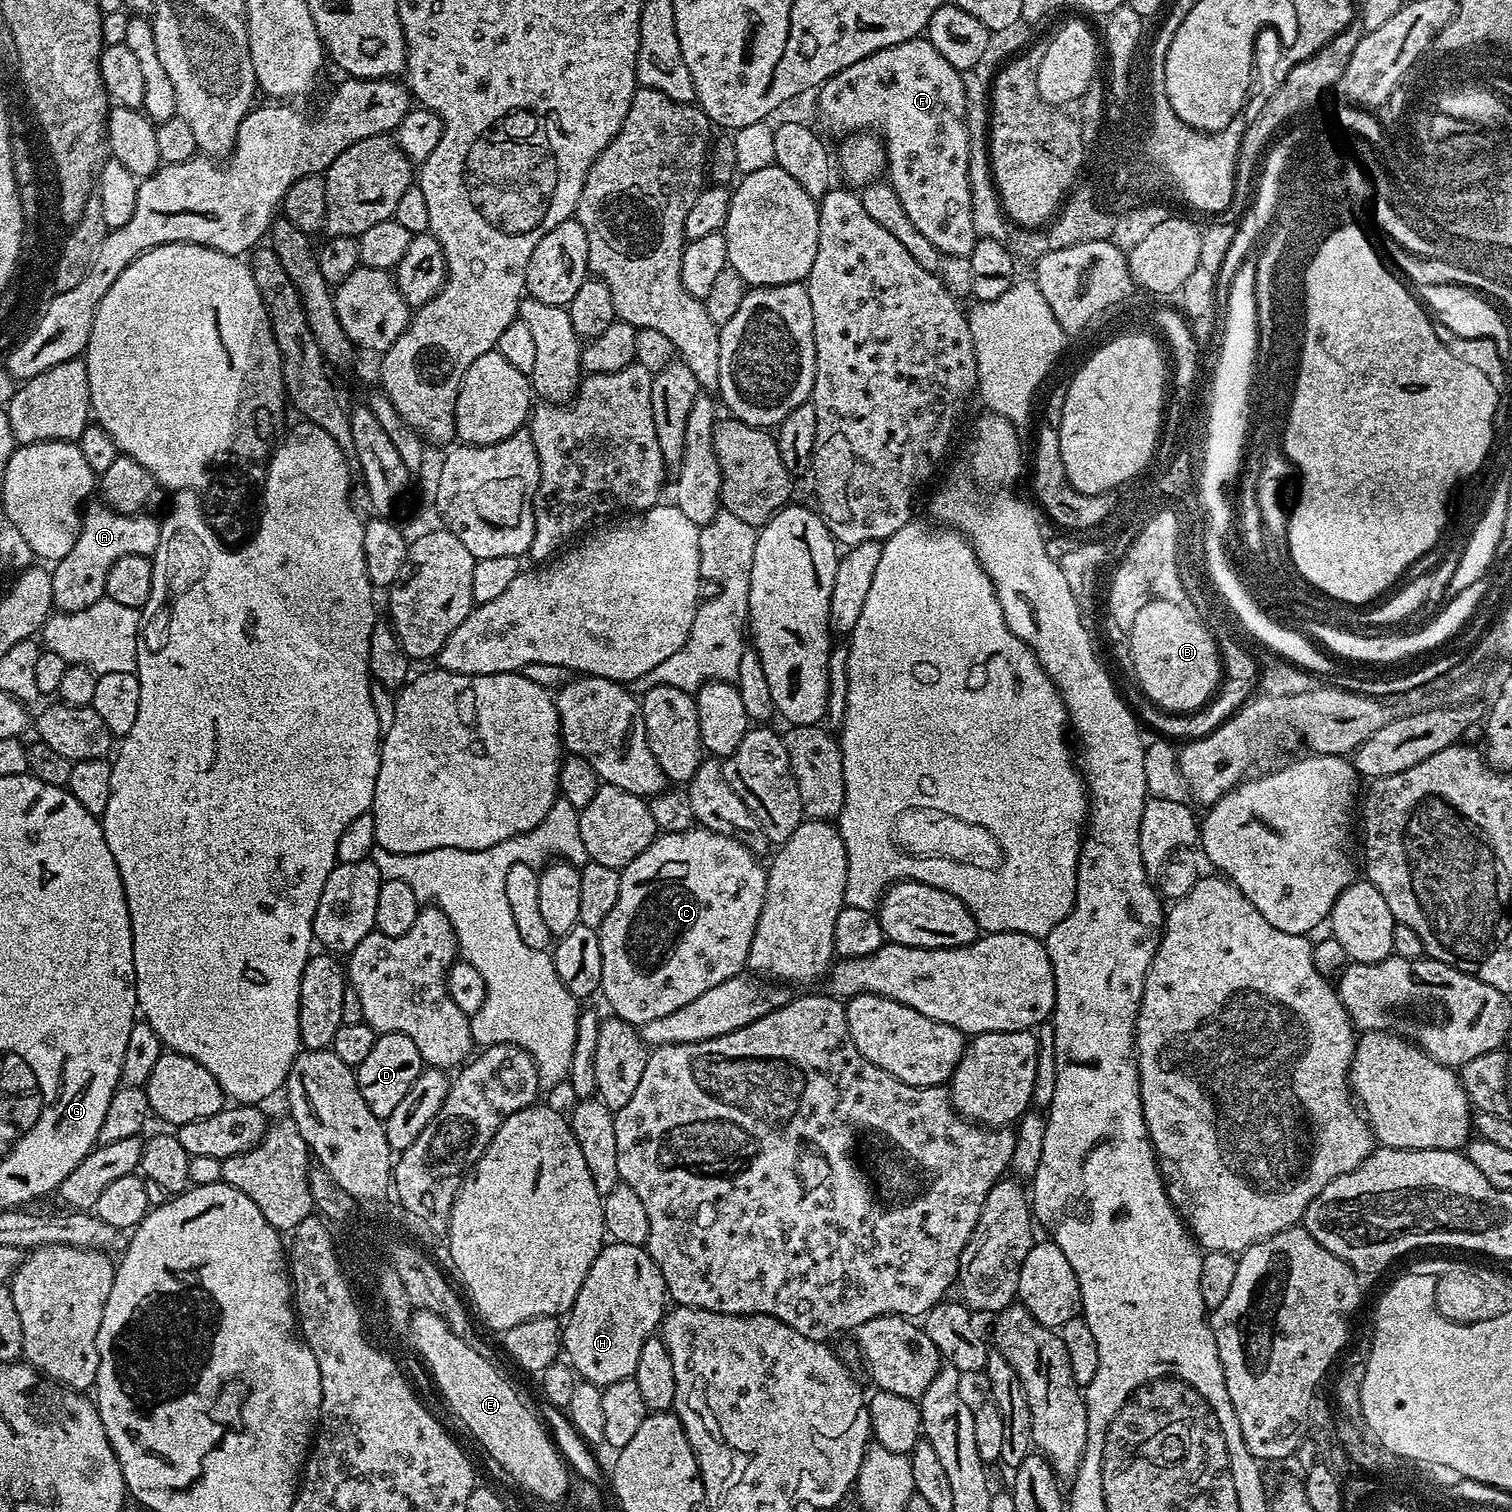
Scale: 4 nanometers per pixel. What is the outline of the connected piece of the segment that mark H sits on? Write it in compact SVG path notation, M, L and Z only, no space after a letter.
M605 1243L594 1258L582 1282L582 1290L578 1290L578 1298L572 1303L562 1324L562 1352L567 1363L572 1365L573 1372L581 1381L597 1386L635 1377L638 1350L642 1350L649 1336L659 1329L666 1315L664 1303L669 1303L669 1300L668 1287L658 1266L650 1258L647 1247Z

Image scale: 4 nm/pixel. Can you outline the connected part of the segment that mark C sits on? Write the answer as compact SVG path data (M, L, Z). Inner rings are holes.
M694 826L689 832L666 832L657 835L656 840L650 842L650 846L646 846L646 850L642 850L642 854L638 854L638 858L634 858L634 862L630 862L623 868L620 874L620 885L618 886L618 902L614 902L614 910L610 910L610 914L606 914L606 922L602 922L602 926L598 929L600 945L602 946L602 982L600 983L600 992L602 996L608 999L608 1004L612 1007L611 1011L615 1015L626 1021L627 1024L635 1024L637 1026L646 1022L654 1022L654 1018L666 1018L666 1014L674 1014L674 1010L679 1010L682 1006L686 1006L686 1002L694 1002L694 998L698 998L698 994L706 994L706 990L710 986L718 986L718 982L726 982L745 971L748 955L750 954L750 942L754 938L754 930L758 926L758 918L762 914L762 902L766 894L766 886L768 885L768 874L765 865L763 863L760 865L756 860L759 860L757 853L751 852L745 844L739 844L733 836L723 836L717 832L711 832L708 828Z

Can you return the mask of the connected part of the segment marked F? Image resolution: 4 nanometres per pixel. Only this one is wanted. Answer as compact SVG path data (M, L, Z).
M926 38L907 40L898 46L879 48L874 54L846 66L821 84L820 116L840 134L875 130L886 141L886 180L892 183L900 208L908 220L940 252L967 258L978 239L972 217L972 191L968 167L972 139L968 133L968 90L961 69L950 66Z

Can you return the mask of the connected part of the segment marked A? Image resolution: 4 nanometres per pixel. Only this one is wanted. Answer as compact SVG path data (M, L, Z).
M89 503L82 513L78 542L70 549L66 558L55 561L51 569L53 605L61 612L77 612L94 602L105 599L104 587L106 574L110 574L110 566L118 562L126 554L153 557L160 541L160 520L152 514L127 516L125 512L117 512L106 503Z

